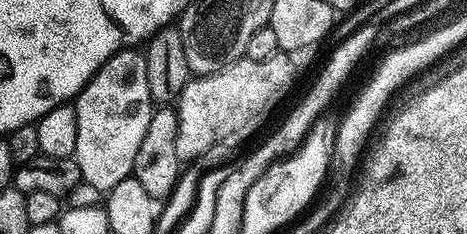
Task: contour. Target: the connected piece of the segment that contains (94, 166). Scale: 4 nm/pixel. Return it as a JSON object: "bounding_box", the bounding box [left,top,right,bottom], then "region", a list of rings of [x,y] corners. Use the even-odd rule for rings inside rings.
{"bounding_box":[73,48,155,193],"region":[[[123,48],[118,53],[114,54],[113,57],[111,57],[109,61],[98,70],[98,73],[90,79],[82,93],[76,96],[73,106],[77,113],[77,149],[75,150],[73,158],[77,161],[78,168],[81,169],[81,181],[92,185],[92,187],[101,193],[109,192],[114,185],[120,184],[121,181],[130,178],[130,175],[134,172],[138,146],[141,145],[141,140],[145,137],[145,132],[149,127],[149,121],[151,120],[155,108],[154,100],[149,93],[148,63],[146,54],[140,48]]]}

